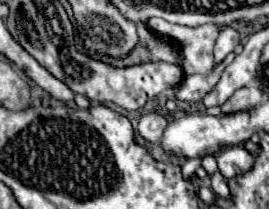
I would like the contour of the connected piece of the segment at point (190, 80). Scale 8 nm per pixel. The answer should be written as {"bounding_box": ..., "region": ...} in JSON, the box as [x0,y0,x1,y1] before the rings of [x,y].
{"bounding_box":[147,17,233,101],"region":[[[151,17],[147,21],[147,27],[153,33],[157,33],[157,37],[161,37],[165,41],[173,41],[177,45],[177,49],[179,49],[181,67],[183,67],[183,73],[185,73],[185,81],[181,81],[181,85],[177,85],[177,89],[175,89],[175,97],[179,101],[201,101],[215,87],[215,83],[219,81],[223,69],[233,59],[233,53],[229,57],[225,57],[225,61],[221,61],[221,65],[217,65],[215,59],[213,59],[213,45],[215,45],[215,39],[219,35],[217,25],[183,27],[183,25],[173,25],[173,23],[169,23],[165,19],[159,19],[159,17]]]}

